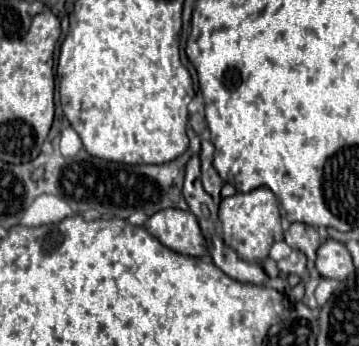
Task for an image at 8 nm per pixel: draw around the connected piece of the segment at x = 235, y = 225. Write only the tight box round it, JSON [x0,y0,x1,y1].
[219,188,283,262]

